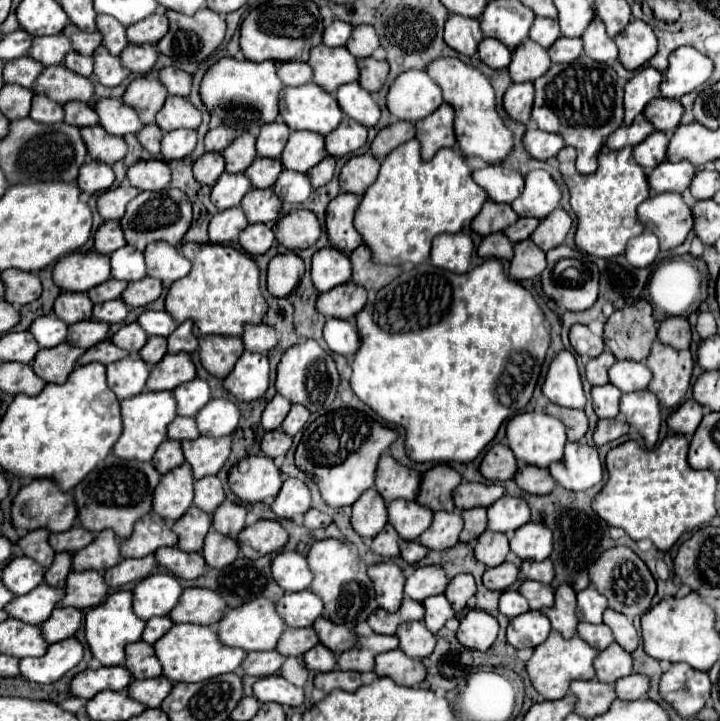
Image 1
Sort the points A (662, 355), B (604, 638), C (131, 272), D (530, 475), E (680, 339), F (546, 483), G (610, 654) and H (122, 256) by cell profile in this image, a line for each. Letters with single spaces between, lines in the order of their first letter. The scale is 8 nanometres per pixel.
A
B
C H
D F
E
G

